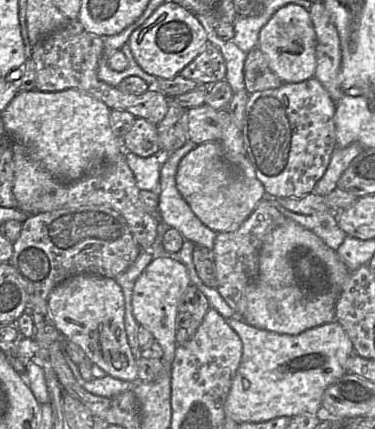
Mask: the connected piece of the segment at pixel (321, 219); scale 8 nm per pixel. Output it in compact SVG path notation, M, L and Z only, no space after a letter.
M271 199L271 204L285 217L296 221L301 226L315 233L330 248L337 250L347 234L339 227L334 212L316 215L303 215L284 208L277 199Z

